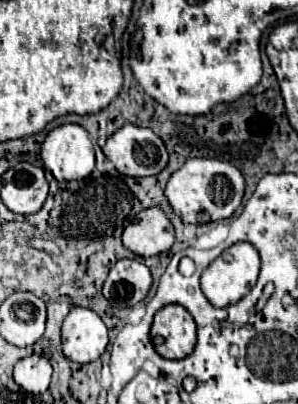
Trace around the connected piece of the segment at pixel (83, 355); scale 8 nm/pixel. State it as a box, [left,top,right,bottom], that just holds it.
[62,307,108,363]

